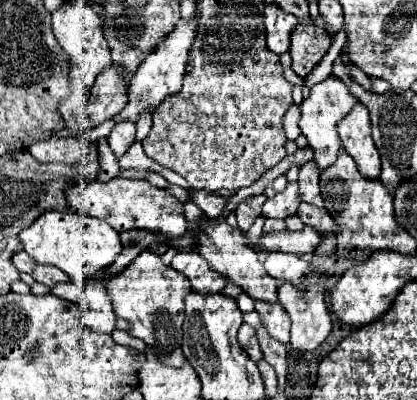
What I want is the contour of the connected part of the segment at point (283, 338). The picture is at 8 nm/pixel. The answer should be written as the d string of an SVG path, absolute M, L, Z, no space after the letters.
M255 300L255 310L261 316L261 322L265 326L265 330L279 342L289 344L289 314L285 312L285 308L281 308L281 304L265 304L265 300Z

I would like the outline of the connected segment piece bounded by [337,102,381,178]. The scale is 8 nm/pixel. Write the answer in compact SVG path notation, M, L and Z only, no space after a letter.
M357 102L351 108L351 112L341 120L337 130L341 136L343 148L357 162L359 172L367 178L377 178L381 172L381 160L371 138L369 110Z

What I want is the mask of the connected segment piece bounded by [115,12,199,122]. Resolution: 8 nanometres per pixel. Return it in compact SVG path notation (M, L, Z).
M195 12L195 16L189 22L179 22L173 32L169 32L169 36L165 36L151 52L149 56L141 62L141 68L137 68L135 76L133 76L133 84L129 88L129 104L121 110L121 114L115 118L117 122L121 120L137 120L137 114L145 108L153 108L157 104L161 104L165 100L167 94L177 94L183 86L183 74L185 74L185 60L189 58L189 50L197 38L197 24L199 24L199 14Z

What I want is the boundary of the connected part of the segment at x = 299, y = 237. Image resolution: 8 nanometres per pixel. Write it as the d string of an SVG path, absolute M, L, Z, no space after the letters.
M303 228L301 232L269 232L263 234L263 238L257 244L251 244L253 248L267 248L267 250L281 250L281 252L315 252L317 244L323 240L323 232L317 232L315 228Z

